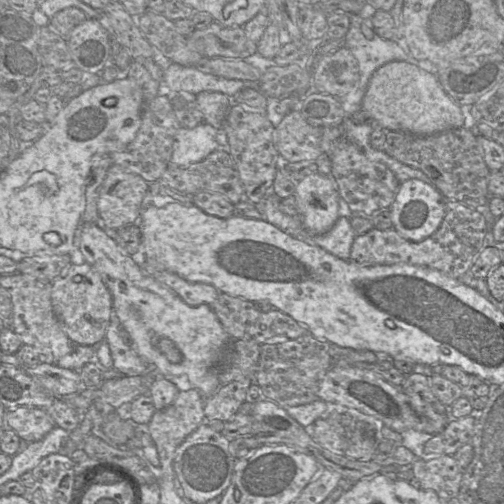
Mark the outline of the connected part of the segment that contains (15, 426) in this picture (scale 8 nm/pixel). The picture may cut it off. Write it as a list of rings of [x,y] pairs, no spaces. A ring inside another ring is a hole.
[[[26,406],[7,410],[5,425],[13,429],[21,439],[27,442],[43,439],[56,426],[45,409]]]

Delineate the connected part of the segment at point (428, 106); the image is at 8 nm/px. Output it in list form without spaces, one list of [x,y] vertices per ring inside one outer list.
[[[391,61],[379,67],[371,76],[362,100],[365,111],[380,126],[392,131],[416,136],[429,136],[444,130],[468,125],[468,106],[457,104],[441,87],[437,77],[408,61]]]

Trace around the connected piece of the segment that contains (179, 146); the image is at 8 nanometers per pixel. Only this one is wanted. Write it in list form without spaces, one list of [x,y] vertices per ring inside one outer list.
[[[205,121],[192,129],[180,127],[173,134],[173,153],[171,157],[171,165],[184,166],[199,162],[206,158],[210,153],[220,149],[220,145],[216,140],[216,132],[218,129],[212,128],[212,125]]]

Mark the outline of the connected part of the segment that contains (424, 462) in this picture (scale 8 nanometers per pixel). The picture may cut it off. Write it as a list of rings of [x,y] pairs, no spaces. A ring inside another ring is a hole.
[[[453,456],[416,458],[412,469],[420,489],[433,490],[444,501],[457,499],[463,472]]]

